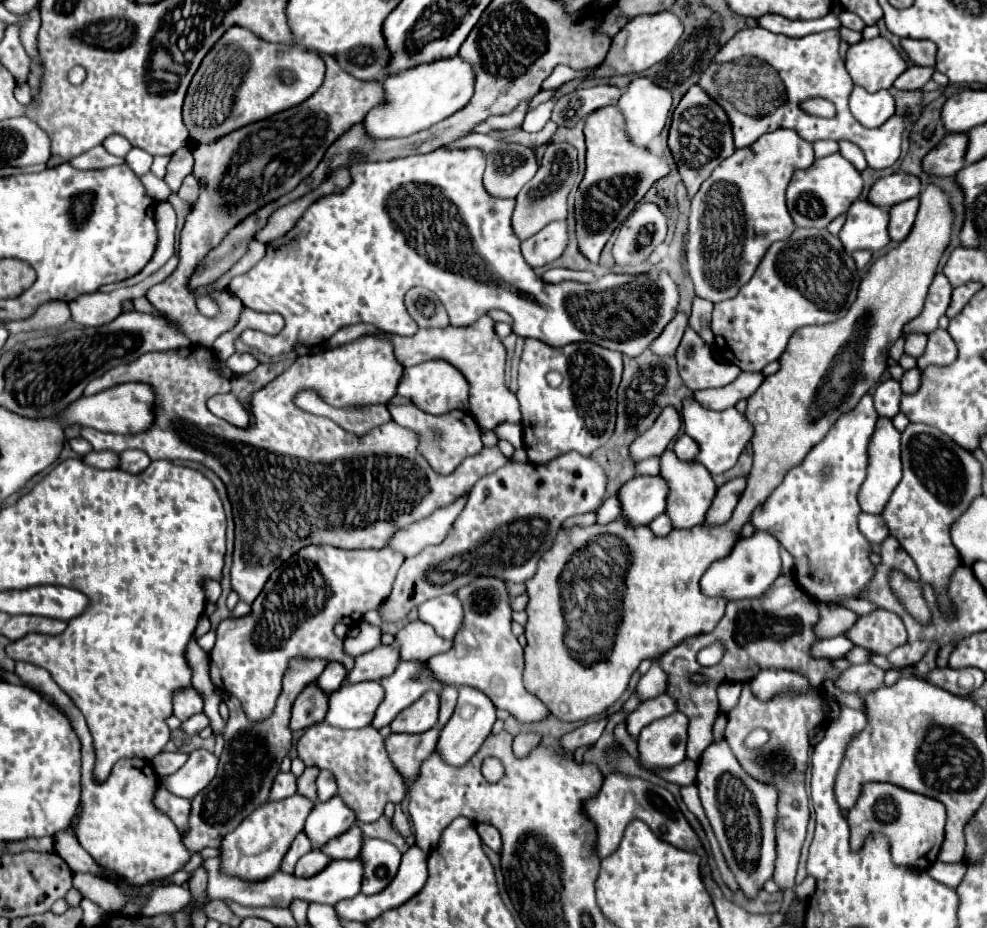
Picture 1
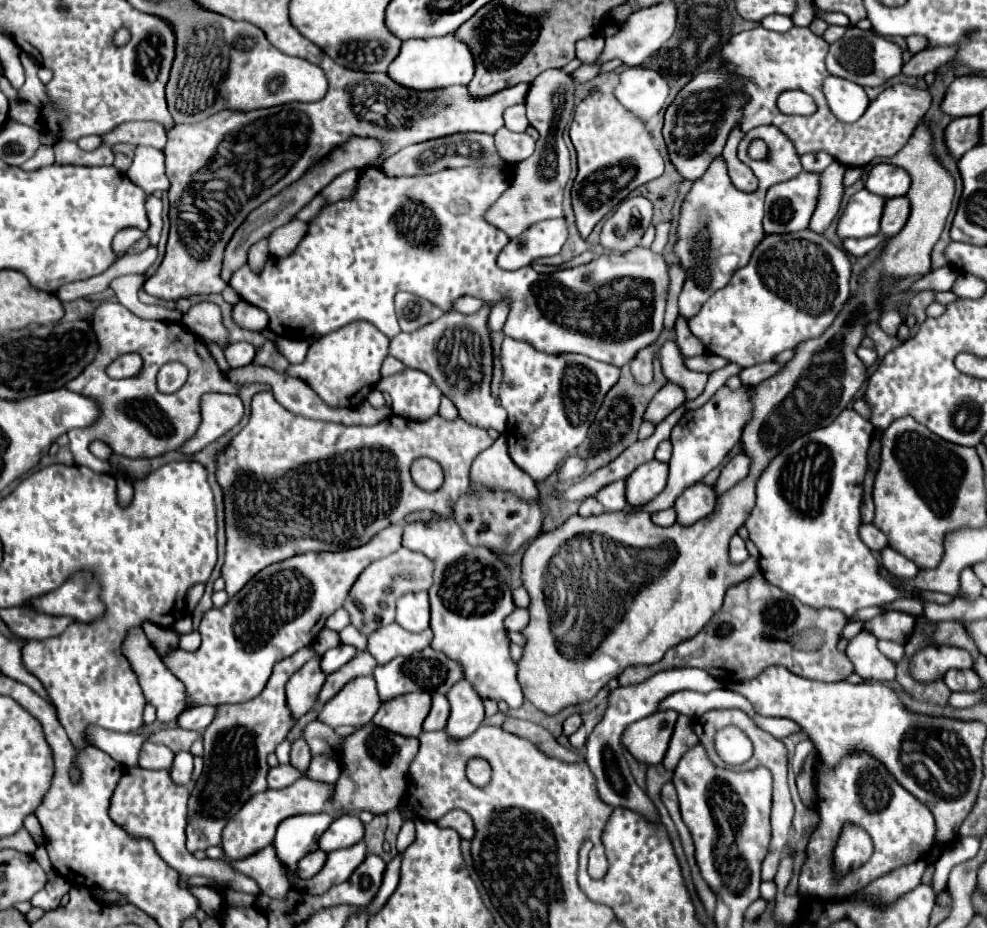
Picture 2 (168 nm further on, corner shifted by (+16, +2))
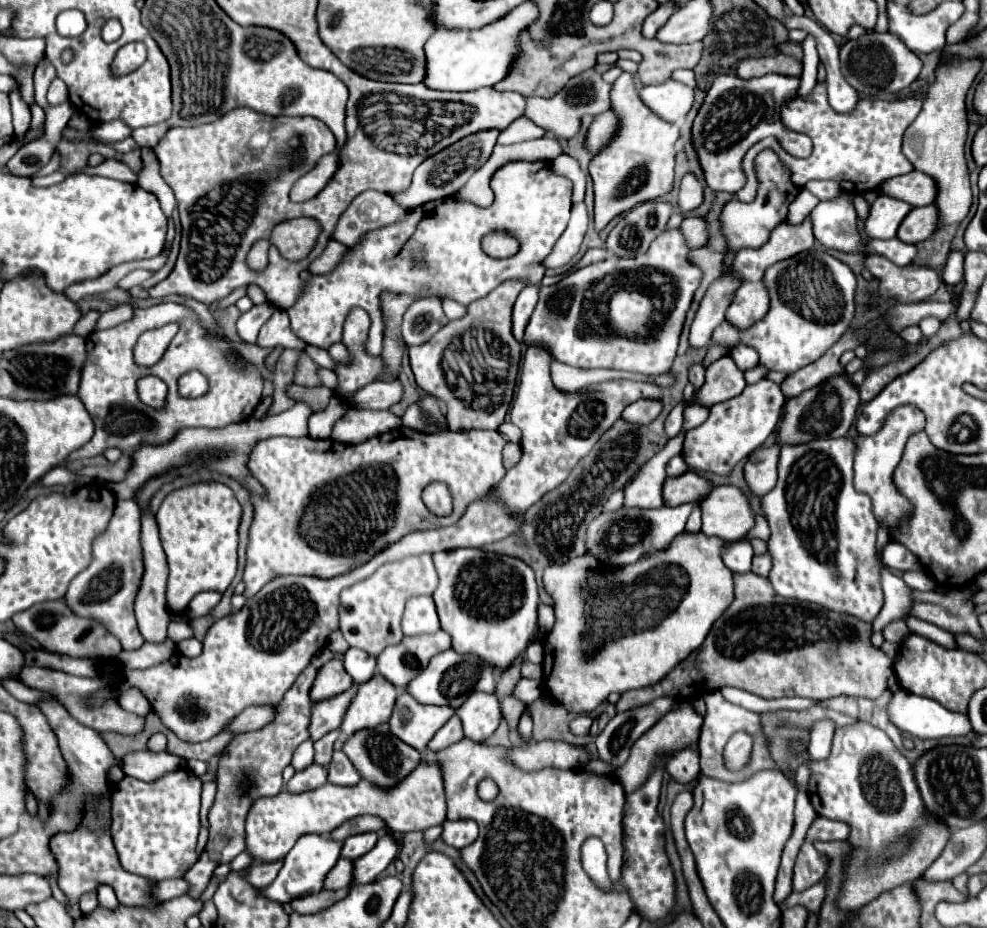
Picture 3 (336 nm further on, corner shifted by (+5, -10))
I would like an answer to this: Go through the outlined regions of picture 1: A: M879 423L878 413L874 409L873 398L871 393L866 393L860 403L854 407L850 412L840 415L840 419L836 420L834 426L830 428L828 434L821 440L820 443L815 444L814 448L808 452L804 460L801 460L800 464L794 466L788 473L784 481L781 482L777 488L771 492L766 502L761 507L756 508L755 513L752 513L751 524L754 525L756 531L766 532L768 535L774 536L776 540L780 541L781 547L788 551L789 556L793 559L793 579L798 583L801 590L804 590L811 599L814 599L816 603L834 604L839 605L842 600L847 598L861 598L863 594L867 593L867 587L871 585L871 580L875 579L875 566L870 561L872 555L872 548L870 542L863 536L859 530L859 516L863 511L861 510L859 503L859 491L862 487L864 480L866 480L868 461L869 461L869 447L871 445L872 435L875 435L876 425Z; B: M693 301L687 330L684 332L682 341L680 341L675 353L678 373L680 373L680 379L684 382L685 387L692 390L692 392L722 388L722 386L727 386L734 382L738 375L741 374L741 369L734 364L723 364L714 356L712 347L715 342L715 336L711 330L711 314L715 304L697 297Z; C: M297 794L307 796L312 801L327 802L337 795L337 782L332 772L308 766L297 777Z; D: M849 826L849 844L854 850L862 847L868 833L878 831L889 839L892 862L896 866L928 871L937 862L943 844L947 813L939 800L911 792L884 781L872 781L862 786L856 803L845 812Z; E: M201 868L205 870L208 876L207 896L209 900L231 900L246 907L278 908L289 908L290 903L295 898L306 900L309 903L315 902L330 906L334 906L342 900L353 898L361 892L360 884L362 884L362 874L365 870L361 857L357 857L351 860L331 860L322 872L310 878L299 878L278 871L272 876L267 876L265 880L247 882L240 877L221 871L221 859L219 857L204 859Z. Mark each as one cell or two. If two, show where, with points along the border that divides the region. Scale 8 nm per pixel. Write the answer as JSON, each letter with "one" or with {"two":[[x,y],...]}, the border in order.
{"A":"one","B":{"two":[[688,327],[700,338],[711,348]]},"C":{"two":[[321,770],[315,779],[317,800]]},"D":"one","E":"one"}

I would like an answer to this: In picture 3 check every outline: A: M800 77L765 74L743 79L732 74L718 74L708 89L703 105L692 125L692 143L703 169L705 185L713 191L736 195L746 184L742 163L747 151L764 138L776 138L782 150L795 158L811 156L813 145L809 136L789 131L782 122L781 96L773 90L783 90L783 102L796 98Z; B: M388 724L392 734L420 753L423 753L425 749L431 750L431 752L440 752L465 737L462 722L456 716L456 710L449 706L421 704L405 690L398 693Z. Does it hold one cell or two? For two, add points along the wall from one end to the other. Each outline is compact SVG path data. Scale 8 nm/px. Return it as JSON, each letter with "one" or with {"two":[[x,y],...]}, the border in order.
{"A":"one","B":{"two":[[455,715],[430,738],[426,746],[427,748]]}}

